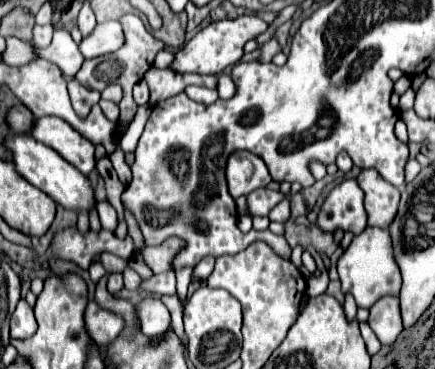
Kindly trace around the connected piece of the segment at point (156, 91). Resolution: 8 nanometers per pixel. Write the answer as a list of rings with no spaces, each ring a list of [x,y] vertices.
[[[149,68],[149,72],[145,74],[145,82],[149,84],[153,104],[157,104],[161,100],[167,100],[167,98],[171,98],[175,94],[181,94],[189,84],[217,88],[217,78],[215,76],[181,74],[181,72],[173,72],[171,68],[165,68],[165,70]]]

